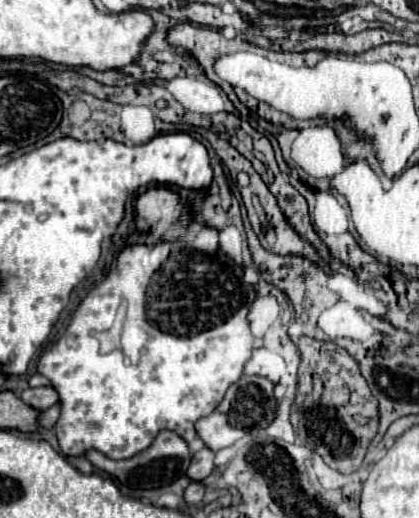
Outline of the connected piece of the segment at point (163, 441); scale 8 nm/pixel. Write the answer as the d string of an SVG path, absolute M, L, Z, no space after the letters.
M163 430L157 434L157 438L153 440L153 444L135 454L133 458L127 458L127 460L111 460L103 454L99 454L97 450L85 450L83 454L95 468L115 476L123 486L127 488L159 488L159 486L167 486L171 482L175 482L177 478L185 476L185 470L191 462L191 452L187 448L187 442L183 438L179 438L175 432L169 432L169 430Z

